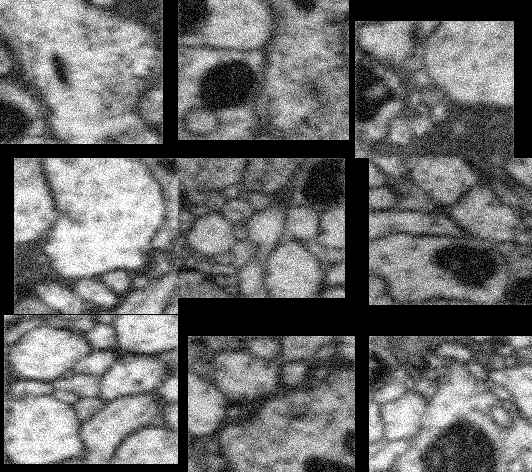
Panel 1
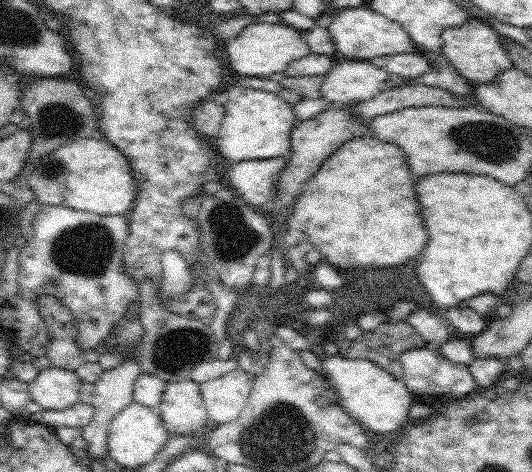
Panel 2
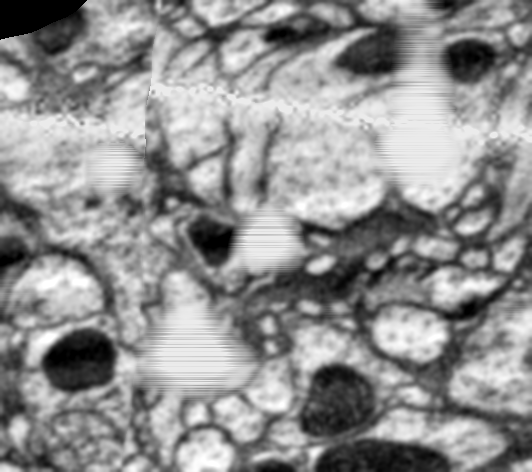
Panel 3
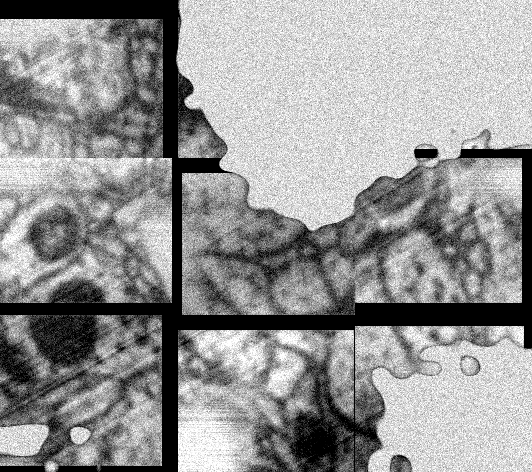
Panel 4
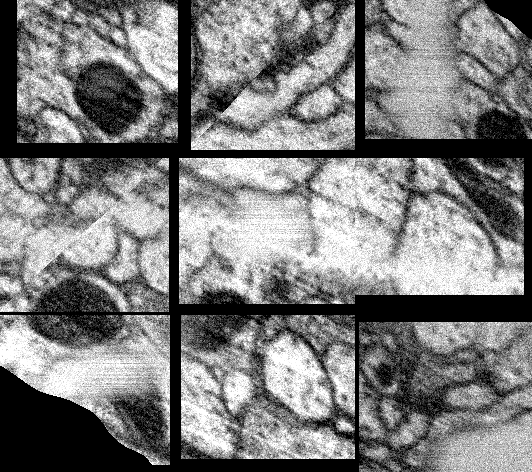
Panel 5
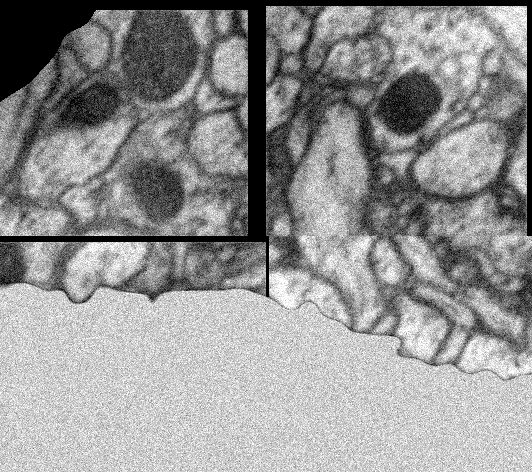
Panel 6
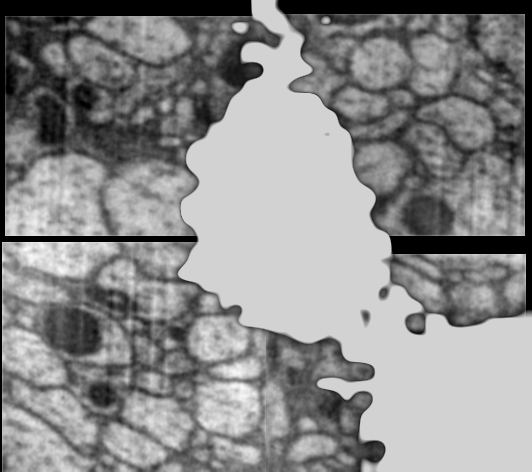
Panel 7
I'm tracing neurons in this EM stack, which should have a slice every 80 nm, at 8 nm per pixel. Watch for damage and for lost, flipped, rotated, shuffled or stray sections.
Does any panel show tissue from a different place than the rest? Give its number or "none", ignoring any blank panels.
4

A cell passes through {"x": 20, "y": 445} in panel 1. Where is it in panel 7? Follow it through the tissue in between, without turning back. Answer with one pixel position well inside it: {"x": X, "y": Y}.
{"x": 210, "y": 339}

